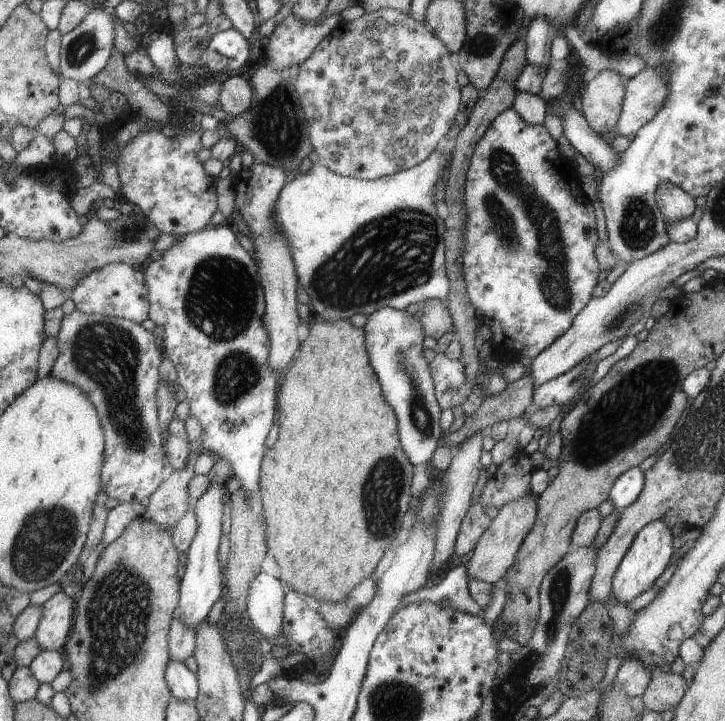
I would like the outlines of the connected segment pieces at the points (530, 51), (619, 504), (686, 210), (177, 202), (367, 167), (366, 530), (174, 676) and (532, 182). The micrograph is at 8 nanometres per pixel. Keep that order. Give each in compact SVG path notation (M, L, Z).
M546 18L531 19L522 37L525 41L525 58L527 63L538 67L548 68L550 58L550 44L557 35L553 25L546 22Z
M632 466L615 479L607 499L614 504L614 508L624 509L637 498L643 483L644 472L641 472L639 467Z
M663 183L654 192L656 205L664 218L665 226L671 221L676 221L691 216L694 198L682 188L671 183Z
M178 127L172 131L171 140L165 138L165 131L143 131L123 147L116 156L116 167L121 183L119 193L129 204L142 210L151 224L165 234L186 235L208 226L211 214L215 212L216 190L213 180L203 172L195 160L199 144L199 131Z
M379 9L372 13L364 13L352 21L339 22L338 26L318 44L310 58L298 66L294 87L299 97L300 108L304 112L312 150L318 156L318 164L326 166L334 173L363 180L378 179L380 176L411 168L425 160L437 146L439 138L444 136L452 125L455 112L459 110L461 96L457 86L457 70L449 64L446 45L423 22L415 21L408 13L395 9Z
M317 319L317 322L309 328L306 325L305 337L299 352L289 367L283 372L282 381L278 388L277 400L277 426L278 435L265 450L261 462L261 477L259 496L262 500L261 516L266 524L266 556L272 556L279 566L279 579L287 589L293 590L305 597L309 602L325 601L329 604L343 601L343 598L351 592L355 584L359 584L363 578L369 577L373 572L375 564L379 562L383 550L389 546L389 542L395 538L397 530L402 528L401 520L407 512L409 502L409 482L413 476L411 461L401 447L401 440L398 436L398 421L394 409L386 403L382 396L382 388L378 376L370 365L369 353L366 351L366 343L363 342L363 330L353 328L348 319L330 321Z
M169 660L165 670L166 683L170 685L171 696L188 701L198 695L198 676L183 664L183 661Z
M512 106L506 108L475 143L464 184L466 231L459 268L469 302L479 323L489 327L495 340L532 358L569 330L578 312L590 302L599 274L592 202L581 194L577 172L565 164L555 141L542 124L527 124Z

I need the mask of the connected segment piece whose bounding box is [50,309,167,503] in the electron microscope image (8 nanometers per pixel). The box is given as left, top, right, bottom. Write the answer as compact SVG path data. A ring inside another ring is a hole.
M74 309L63 316L58 333L58 355L55 358L50 375L57 380L74 384L86 393L91 404L99 408L98 419L103 420L103 432L107 432L107 464L102 464L102 492L119 503L139 503L157 490L166 475L165 448L162 429L155 418L155 386L158 386L157 366L161 362L161 352L155 346L153 335L143 330L139 323L121 317L84 313Z

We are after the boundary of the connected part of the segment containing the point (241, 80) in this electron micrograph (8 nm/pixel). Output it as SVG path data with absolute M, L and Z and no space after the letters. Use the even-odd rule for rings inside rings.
M247 75L229 76L221 83L216 106L234 117L250 107L251 95L252 88Z

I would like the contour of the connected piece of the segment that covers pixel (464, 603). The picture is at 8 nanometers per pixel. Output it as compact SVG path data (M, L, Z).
M466 558L462 560L459 566L451 568L442 580L439 580L435 586L425 588L424 586L417 591L410 592L402 598L397 609L404 607L409 603L427 601L430 603L440 603L447 600L448 607L456 611L466 612L470 615L479 615L482 610L480 606L470 597L466 577Z

